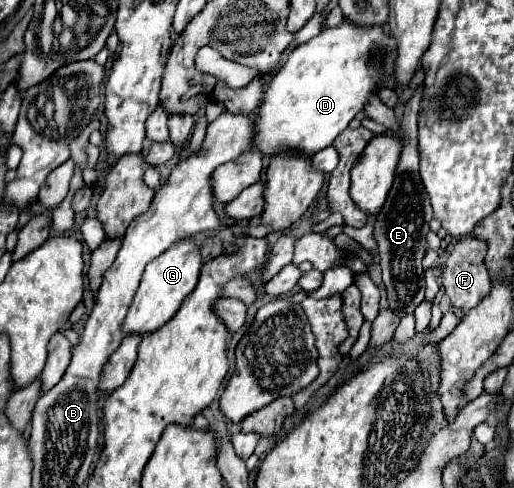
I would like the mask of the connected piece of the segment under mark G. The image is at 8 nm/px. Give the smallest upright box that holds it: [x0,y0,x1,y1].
[121,240,201,336]

